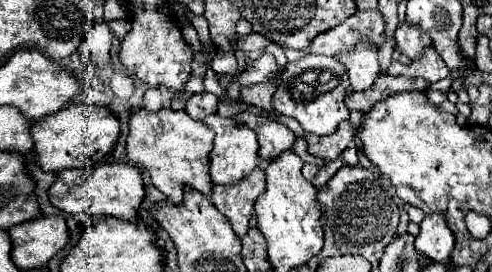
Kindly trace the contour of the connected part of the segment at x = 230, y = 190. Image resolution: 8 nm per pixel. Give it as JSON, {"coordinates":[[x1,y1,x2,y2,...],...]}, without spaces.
{"coordinates":[[256,167,248,177,234,185,212,185,210,201,230,221,238,239,244,239,250,217,254,213,254,201,258,195,262,195,262,191,266,191,266,181,260,167]]}

